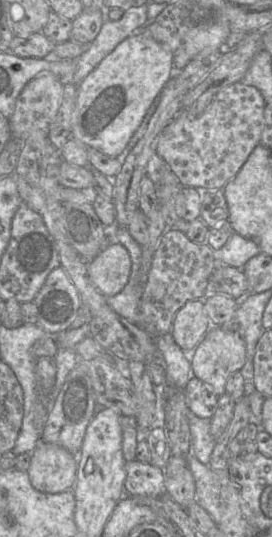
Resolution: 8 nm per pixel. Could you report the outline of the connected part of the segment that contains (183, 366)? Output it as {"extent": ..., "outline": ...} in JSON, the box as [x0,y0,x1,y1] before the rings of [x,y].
{"extent":[155,333,194,390],"outline":[[[170,333],[156,338],[155,342],[166,363],[168,385],[184,390],[189,380],[194,377],[191,364],[186,359],[186,352],[180,349]]]}

